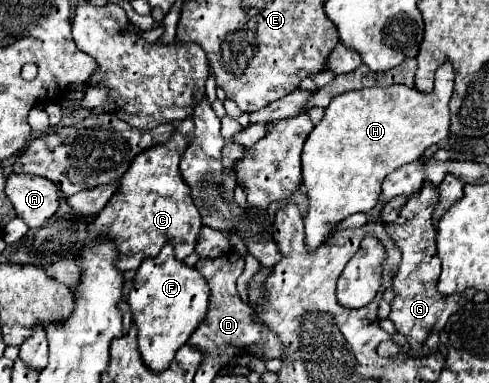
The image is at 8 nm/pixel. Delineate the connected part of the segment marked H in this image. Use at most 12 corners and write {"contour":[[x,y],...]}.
{"contour":[[454,69],[432,93],[330,101],[302,151],[306,247],[376,207],[382,181],[448,137]]}

